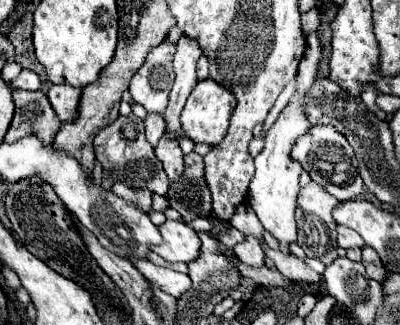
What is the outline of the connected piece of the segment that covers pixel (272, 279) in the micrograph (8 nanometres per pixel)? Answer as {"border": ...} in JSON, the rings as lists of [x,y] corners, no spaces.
{"border":[[[227,254],[227,259],[230,263],[234,264],[235,268],[237,268],[245,278],[251,278],[253,282],[259,282],[259,286],[287,286],[287,284],[291,284],[291,280],[285,278],[277,268],[267,268],[267,266],[251,268],[251,266],[241,263],[230,254]]]}

